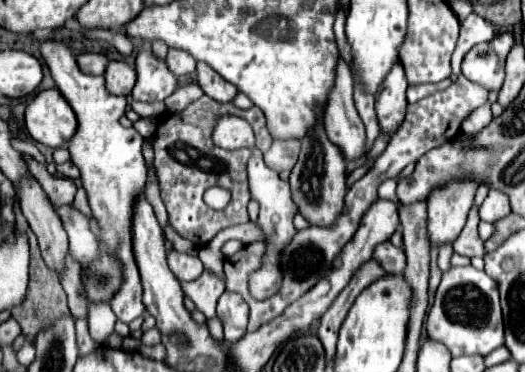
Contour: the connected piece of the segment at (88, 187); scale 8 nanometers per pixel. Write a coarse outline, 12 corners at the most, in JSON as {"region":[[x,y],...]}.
{"region":[[65,45],[41,55],[77,115],[67,149],[101,241],[121,263],[119,321],[145,313],[133,207],[147,179],[125,97]]}

